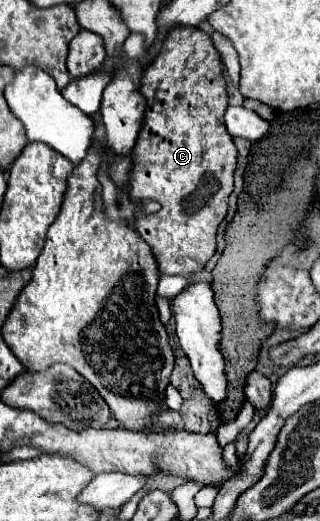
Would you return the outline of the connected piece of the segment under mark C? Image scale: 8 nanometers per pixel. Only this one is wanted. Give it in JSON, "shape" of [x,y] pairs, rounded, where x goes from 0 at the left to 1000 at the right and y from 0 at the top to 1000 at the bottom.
{"shape":[[[541,56],[509,79],[484,117],[447,136],[441,179],[459,194],[459,209],[416,282],[403,378],[416,393],[422,386],[491,386],[503,401],[491,409],[434,405],[422,440],[484,478],[509,528],[591,532],[603,520],[634,516],[672,486],[672,447],[709,409],[709,382],[728,367],[728,328],[741,317],[741,286],[691,232],[709,209],[709,171],[691,140],[691,109],[659,71],[628,56]]]}

